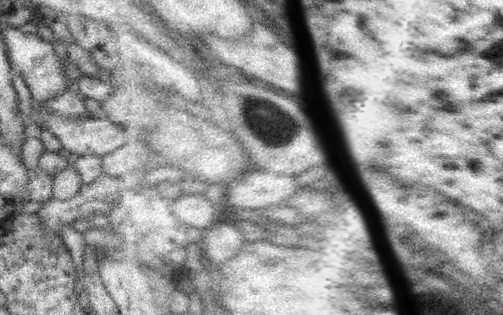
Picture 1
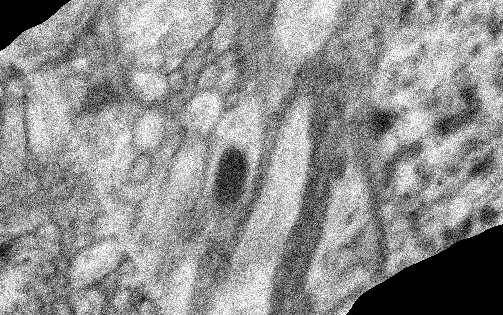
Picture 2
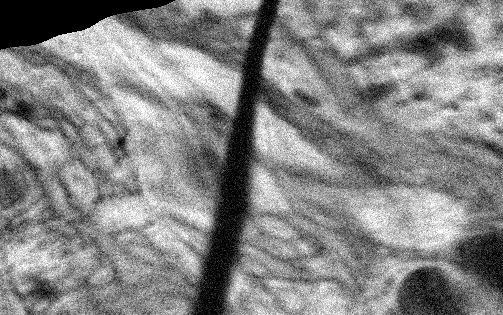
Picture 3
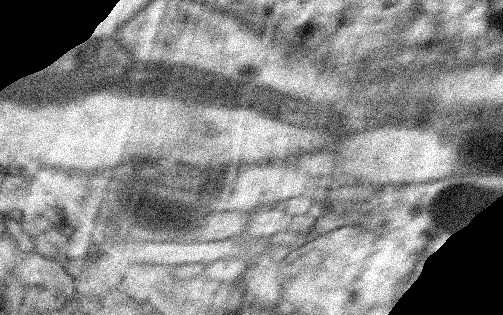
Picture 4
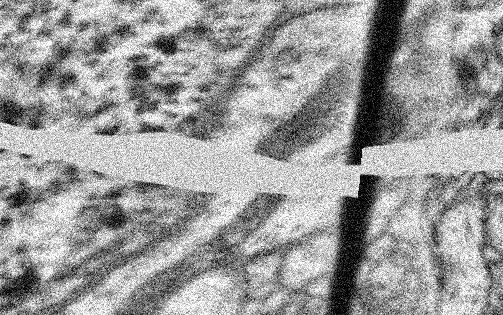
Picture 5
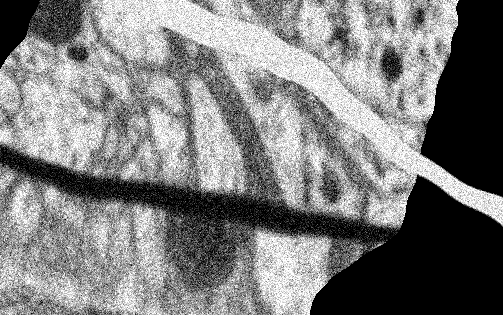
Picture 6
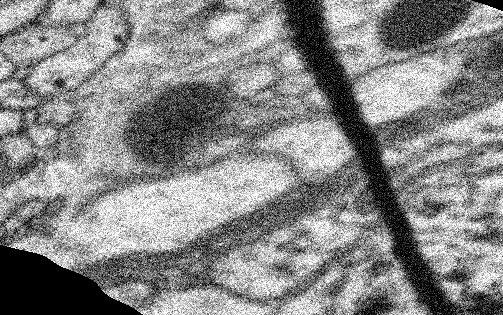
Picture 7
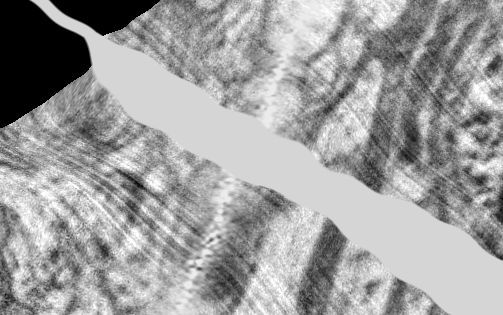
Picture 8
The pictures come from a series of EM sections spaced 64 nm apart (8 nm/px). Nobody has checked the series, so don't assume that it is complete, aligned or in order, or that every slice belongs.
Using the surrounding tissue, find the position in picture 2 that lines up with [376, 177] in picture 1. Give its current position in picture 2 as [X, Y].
[368, 52]

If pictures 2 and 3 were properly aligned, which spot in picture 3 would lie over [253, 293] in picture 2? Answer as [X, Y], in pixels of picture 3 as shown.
[204, 71]

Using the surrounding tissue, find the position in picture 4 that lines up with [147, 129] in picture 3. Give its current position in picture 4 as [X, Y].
[84, 203]

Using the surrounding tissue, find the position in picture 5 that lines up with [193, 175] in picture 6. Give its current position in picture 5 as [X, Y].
[325, 235]

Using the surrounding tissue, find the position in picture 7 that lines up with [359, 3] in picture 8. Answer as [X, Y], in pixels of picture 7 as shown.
[361, 90]

